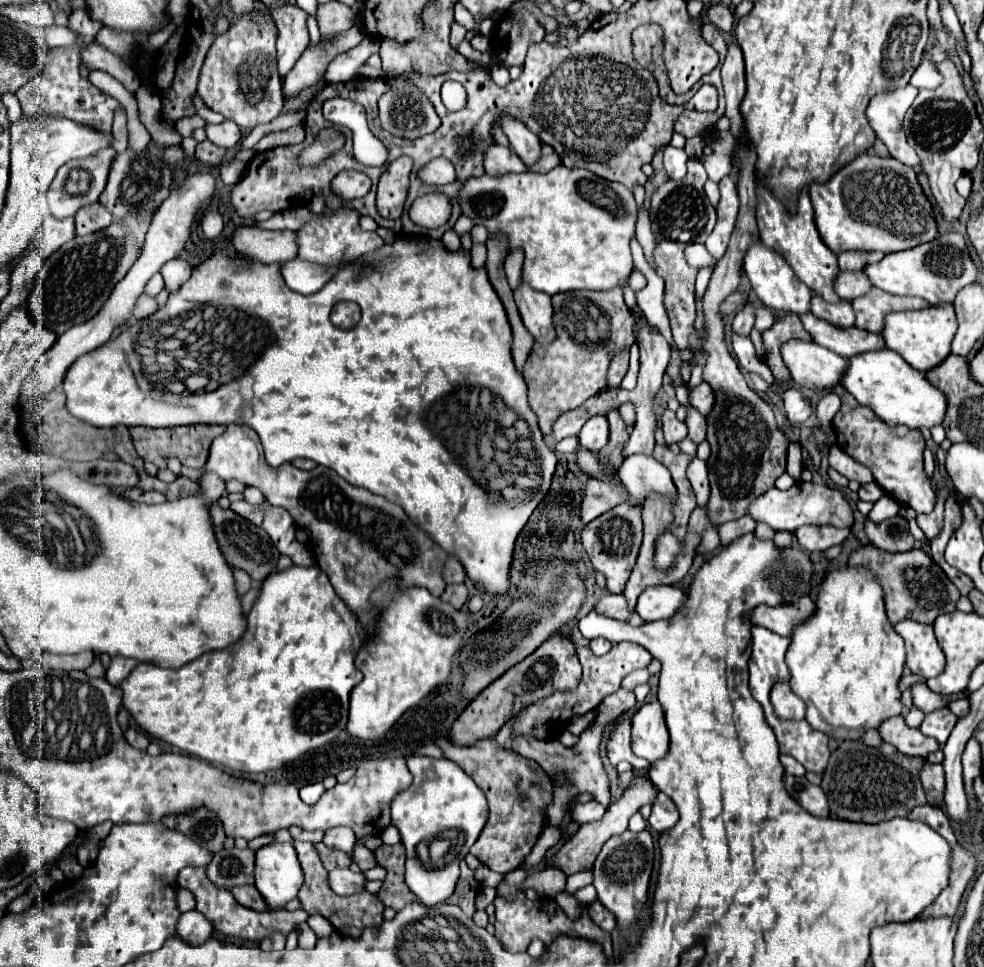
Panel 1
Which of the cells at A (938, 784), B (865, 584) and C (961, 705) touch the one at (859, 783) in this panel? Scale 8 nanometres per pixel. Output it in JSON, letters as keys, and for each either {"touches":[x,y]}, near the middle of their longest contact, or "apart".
{"A":{"touches":[922,783]},"B":{"touches":[850,739]},"C":"apart"}

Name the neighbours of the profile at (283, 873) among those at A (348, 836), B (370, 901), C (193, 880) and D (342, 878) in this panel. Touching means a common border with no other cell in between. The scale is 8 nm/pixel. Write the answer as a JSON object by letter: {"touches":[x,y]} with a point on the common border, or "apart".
{"A":"apart","B":{"touches":[301,869]},"C":{"touches":[275,910]},"D":"apart"}

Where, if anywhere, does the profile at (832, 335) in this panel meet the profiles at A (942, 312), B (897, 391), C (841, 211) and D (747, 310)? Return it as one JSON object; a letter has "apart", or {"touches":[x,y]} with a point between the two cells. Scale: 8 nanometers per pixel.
{"A":{"touches":[883,339]},"B":{"touches":[865,351]},"C":"apart","D":"apart"}

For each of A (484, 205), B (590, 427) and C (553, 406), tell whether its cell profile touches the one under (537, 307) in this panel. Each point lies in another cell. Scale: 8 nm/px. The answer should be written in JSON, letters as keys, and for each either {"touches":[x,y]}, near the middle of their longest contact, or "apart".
{"A":{"touches":[536,289]},"B":"apart","C":{"touches":[553,326]}}

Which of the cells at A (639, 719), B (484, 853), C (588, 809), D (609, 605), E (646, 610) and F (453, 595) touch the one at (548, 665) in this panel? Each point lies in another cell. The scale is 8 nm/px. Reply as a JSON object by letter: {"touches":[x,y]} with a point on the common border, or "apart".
{"A":"apart","B":{"touches":[466,745]},"C":"apart","D":"apart","E":"apart","F":"apart"}

